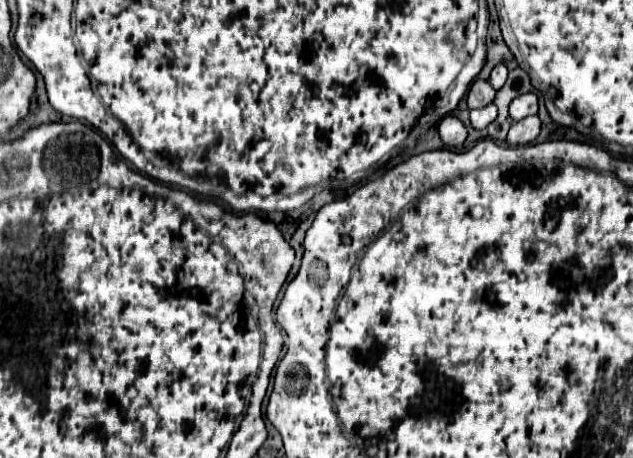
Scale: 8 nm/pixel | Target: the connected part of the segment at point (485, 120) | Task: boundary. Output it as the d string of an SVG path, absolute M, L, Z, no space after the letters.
M489 104L489 106L479 108L479 110L471 110L471 126L477 130L487 128L495 118L497 118L497 106L495 104Z

